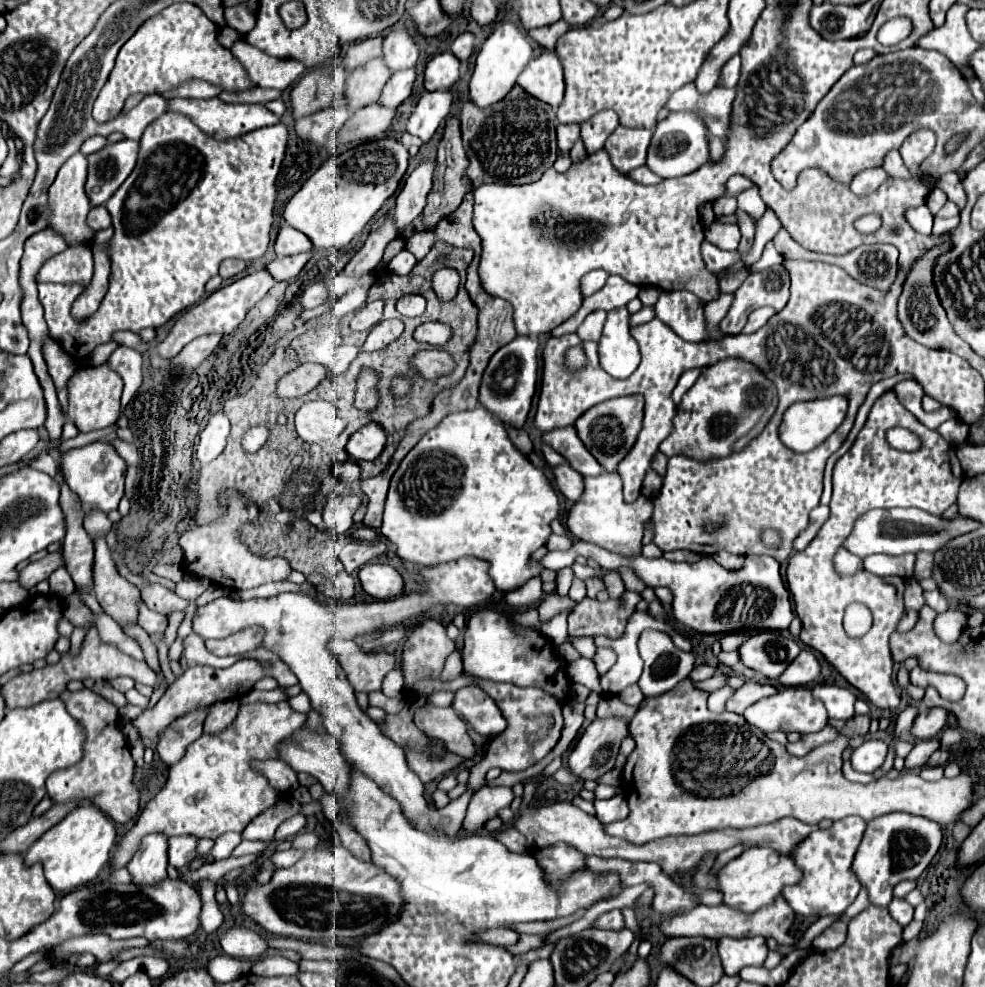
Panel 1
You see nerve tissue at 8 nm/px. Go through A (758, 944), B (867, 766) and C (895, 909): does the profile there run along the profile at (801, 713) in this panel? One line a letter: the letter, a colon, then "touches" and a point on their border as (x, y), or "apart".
A: apart
B: apart
C: apart

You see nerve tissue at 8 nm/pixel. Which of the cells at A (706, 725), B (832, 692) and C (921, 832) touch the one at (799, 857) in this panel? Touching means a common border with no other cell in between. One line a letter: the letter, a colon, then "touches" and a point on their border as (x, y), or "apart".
A: touches (851, 815)
B: apart
C: touches (854, 856)

